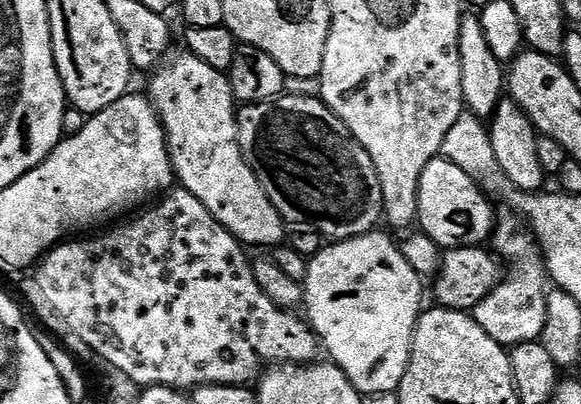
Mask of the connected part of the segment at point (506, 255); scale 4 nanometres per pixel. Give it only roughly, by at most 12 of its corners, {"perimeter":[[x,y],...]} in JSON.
{"perimeter":[[513,215],[491,249],[507,276],[471,315],[506,347],[541,341],[547,272]]}

